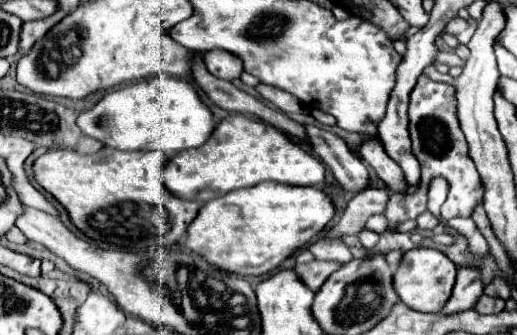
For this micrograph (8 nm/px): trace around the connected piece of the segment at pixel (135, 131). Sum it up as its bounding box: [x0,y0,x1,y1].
[77,75,215,155]

